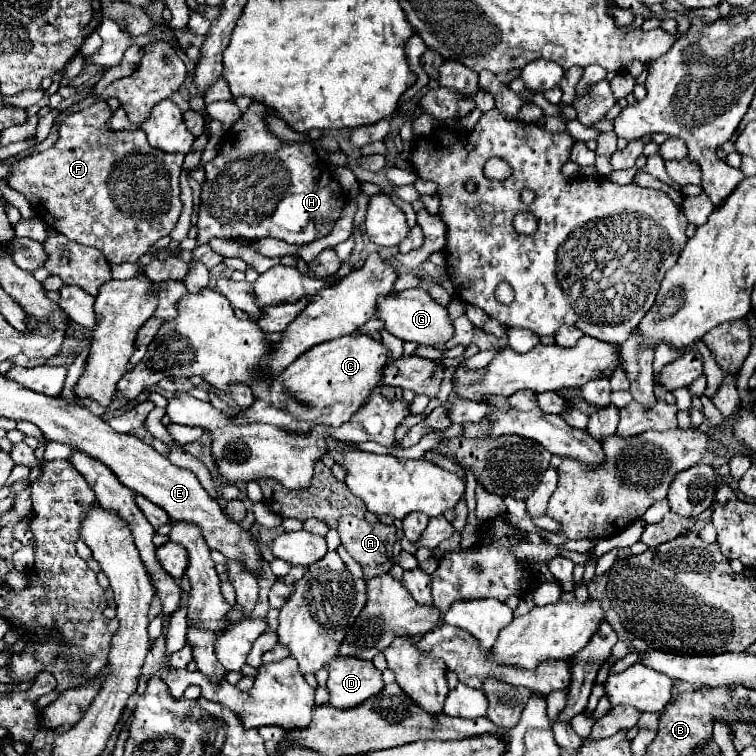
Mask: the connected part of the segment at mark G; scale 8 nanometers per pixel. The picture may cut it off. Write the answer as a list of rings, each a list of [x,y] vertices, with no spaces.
[[[406,289],[400,293],[388,293],[380,295],[376,303],[376,317],[384,321],[384,327],[388,333],[402,341],[412,341],[418,345],[432,345],[438,349],[444,349],[444,343],[452,337],[452,323],[448,319],[446,307],[438,305],[428,291],[424,289]]]

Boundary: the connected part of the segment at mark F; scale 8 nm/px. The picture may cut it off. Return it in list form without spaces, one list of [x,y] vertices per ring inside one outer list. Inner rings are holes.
[[[104,99],[68,115],[60,125],[58,141],[42,153],[20,159],[6,179],[28,199],[34,213],[58,233],[76,243],[96,247],[108,263],[136,263],[158,239],[170,235],[178,223],[182,213],[180,171],[184,155],[164,155],[164,151],[156,151],[146,141],[144,131],[110,133],[106,129],[110,117],[112,113]]]

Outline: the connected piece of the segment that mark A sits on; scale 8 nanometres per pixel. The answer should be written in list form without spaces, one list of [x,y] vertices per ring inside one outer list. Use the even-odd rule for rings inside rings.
[[[344,517],[338,523],[342,545],[362,565],[364,579],[392,569],[396,527],[370,523],[364,517]]]

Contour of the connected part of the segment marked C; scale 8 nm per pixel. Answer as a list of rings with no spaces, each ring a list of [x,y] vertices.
[[[346,335],[308,349],[280,373],[280,379],[272,383],[272,389],[280,391],[286,387],[296,399],[308,405],[324,407],[324,415],[318,419],[318,423],[340,427],[368,403],[374,389],[380,385],[388,363],[390,349],[382,341],[370,335]]]

